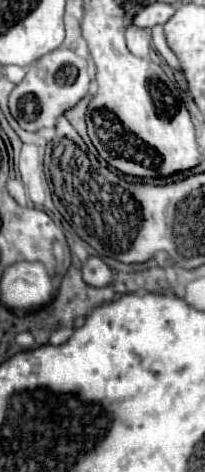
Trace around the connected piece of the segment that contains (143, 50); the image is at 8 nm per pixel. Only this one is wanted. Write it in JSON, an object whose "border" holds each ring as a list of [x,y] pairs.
{"border":[[[130,25],[128,31],[126,31],[126,41],[128,41],[128,49],[136,57],[142,57],[142,59],[148,57],[150,47],[152,47],[152,33],[150,33],[150,29],[138,29],[138,27]]]}

